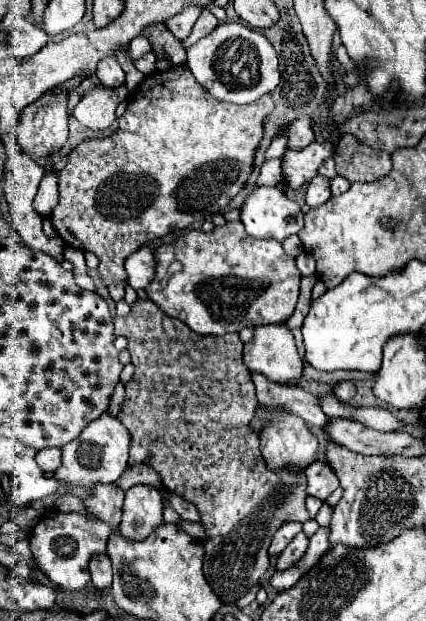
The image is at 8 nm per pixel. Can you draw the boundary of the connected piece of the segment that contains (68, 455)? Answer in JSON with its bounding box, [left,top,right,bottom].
[53,414,131,486]

